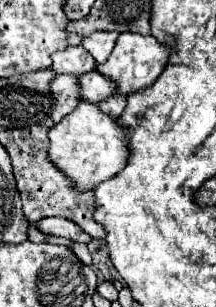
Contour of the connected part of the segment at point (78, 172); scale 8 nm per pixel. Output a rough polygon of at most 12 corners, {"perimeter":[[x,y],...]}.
{"perimeter":[[90,102],[50,126],[50,162],[78,192],[128,158],[122,126]]}

